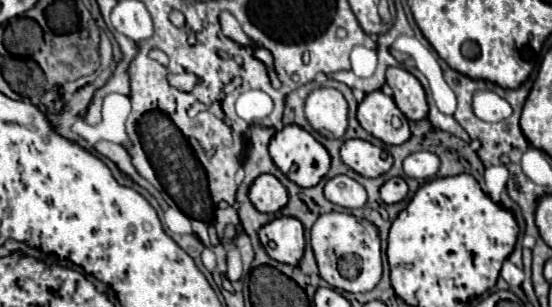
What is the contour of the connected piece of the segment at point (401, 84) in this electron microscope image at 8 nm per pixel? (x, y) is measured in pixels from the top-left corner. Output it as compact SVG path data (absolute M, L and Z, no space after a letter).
M388 67L386 83L392 89L394 103L410 121L426 119L428 115L426 93L424 93L422 83L412 73L400 67Z

